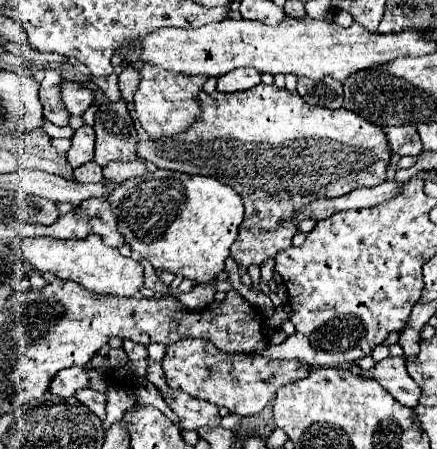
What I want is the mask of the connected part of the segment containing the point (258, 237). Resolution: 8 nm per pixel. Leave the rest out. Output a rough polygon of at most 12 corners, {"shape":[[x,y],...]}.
{"shape":[[119,75],[139,159],[237,189],[245,269],[291,247],[319,197],[385,181],[381,129],[263,83],[199,91],[153,141]]}

